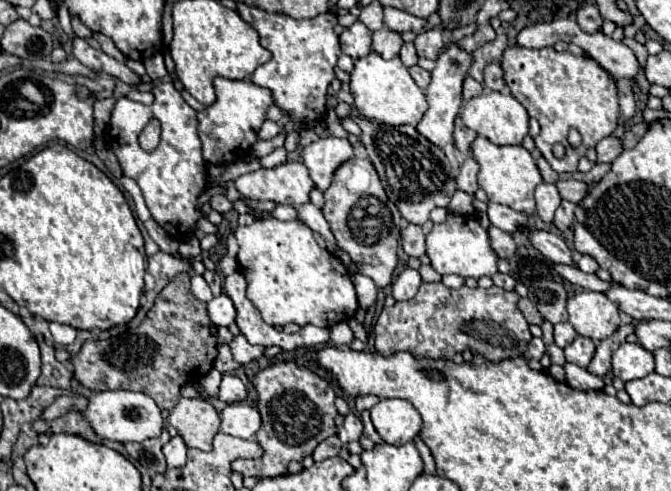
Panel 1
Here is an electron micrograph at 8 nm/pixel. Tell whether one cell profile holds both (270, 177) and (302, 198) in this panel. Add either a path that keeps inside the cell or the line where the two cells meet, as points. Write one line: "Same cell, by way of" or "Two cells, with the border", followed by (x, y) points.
Same cell, by way of (287, 190)

